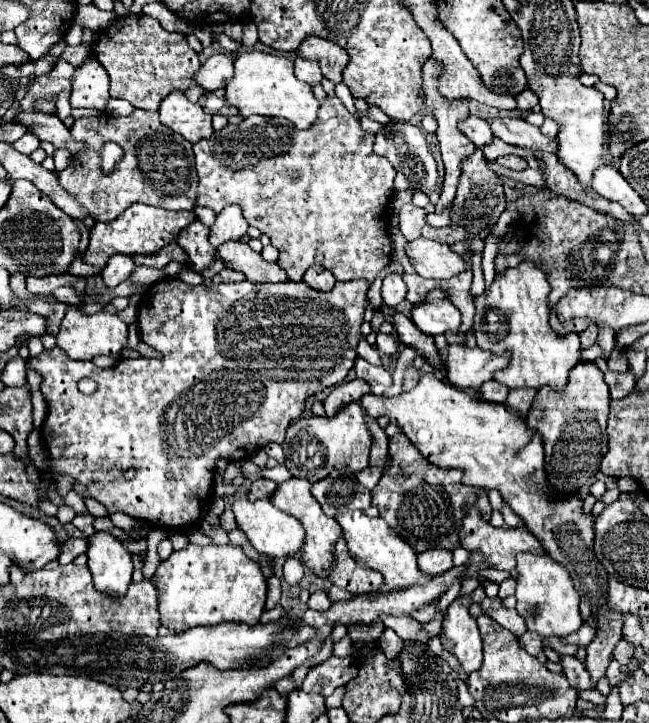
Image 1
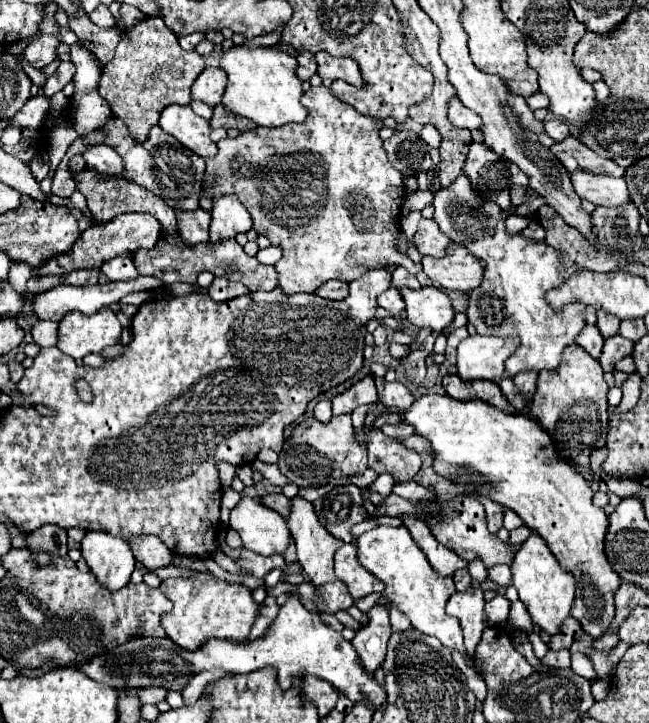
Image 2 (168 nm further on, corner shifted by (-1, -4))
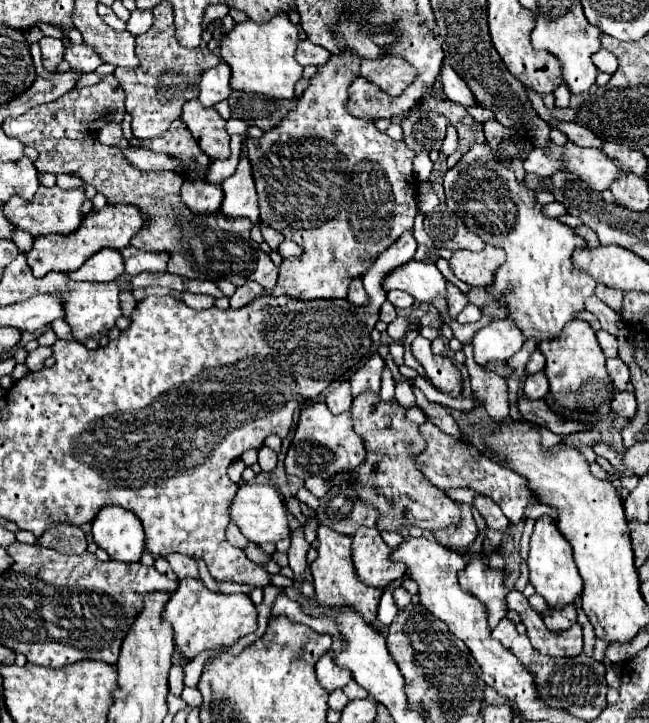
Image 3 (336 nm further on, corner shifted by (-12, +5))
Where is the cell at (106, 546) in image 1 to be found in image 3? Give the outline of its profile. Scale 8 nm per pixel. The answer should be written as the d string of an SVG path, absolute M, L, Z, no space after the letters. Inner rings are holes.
M106 506L104 510L100 510L92 522L92 536L94 542L98 544L98 548L106 550L110 560L120 560L126 564L134 564L140 562L142 554L144 554L144 530L140 520L126 508L120 506Z

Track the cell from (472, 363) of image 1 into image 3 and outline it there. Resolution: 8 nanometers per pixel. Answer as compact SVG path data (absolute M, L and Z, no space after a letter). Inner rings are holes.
M500 320L480 328L474 334L472 344L474 344L474 360L484 366L488 362L508 360L510 356L514 356L522 348L524 336L520 328L512 324L512 320Z

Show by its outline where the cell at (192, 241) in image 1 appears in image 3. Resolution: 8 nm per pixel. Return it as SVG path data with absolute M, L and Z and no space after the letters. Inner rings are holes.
M184 182L182 186L182 202L194 212L194 214L216 214L220 212L222 204L222 188L214 186L210 182Z

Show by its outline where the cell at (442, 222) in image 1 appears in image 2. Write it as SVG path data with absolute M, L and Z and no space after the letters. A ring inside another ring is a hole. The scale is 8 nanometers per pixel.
M465 173L453 185L435 193L433 207L433 219L441 225L441 231L485 263L483 283L471 291L467 307L467 319L475 325L477 333L521 339L519 351L505 363L511 377L521 371L555 371L563 349L585 327L585 305L565 305L565 309L555 311L545 301L545 293L563 281L561 255L545 241L527 239L521 233L507 233L501 207L493 205L493 201L479 199Z

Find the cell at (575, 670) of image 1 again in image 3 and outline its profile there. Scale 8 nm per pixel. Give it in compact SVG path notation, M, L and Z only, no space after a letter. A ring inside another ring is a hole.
M512 590L506 596L506 604L510 610L516 610L528 628L528 638L532 646L546 656L580 656L582 654L582 628L580 624L574 624L570 630L552 634L538 612L534 612L524 598L522 592Z

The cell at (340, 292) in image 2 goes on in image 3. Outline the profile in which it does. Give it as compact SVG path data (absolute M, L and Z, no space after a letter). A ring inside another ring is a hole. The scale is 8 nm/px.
M356 278L352 280L350 288L348 288L348 298L346 298L350 304L366 304L368 296L364 292L364 286L362 286L362 278Z

